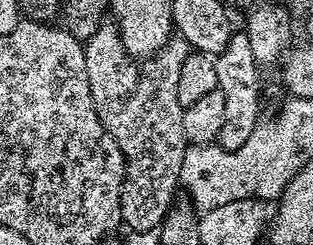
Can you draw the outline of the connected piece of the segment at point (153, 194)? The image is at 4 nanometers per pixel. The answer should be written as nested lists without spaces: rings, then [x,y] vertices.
[[[105,21],[85,41],[85,73],[89,73],[89,91],[93,93],[93,105],[97,109],[97,117],[101,125],[117,141],[123,151],[123,158],[127,163],[127,177],[122,191],[121,221],[124,219],[160,219],[163,221],[165,213],[157,204],[157,185],[161,177],[171,171],[174,172],[185,157],[185,149],[189,145],[189,127],[183,124],[185,108],[181,101],[177,101],[177,73],[181,73],[181,64],[185,57],[189,57],[191,47],[184,39],[172,37],[168,39],[162,50],[156,55],[140,61],[132,57],[125,49],[119,36],[118,26],[114,22]]]

